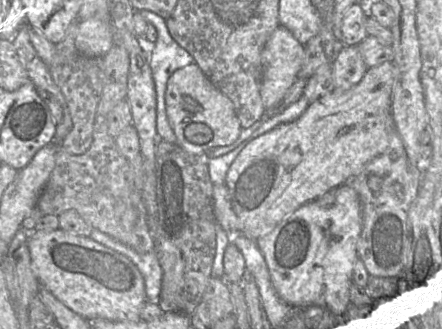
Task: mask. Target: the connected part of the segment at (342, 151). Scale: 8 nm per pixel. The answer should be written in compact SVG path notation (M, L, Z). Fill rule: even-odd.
M393 62L370 67L358 84L348 89L335 88L331 93L310 102L298 119L276 126L251 140L240 151L228 170L225 185L245 237L256 241L269 234L300 206L317 200L342 184L351 183L372 160L385 151L389 135L394 130L391 95L395 80L396 67Z

